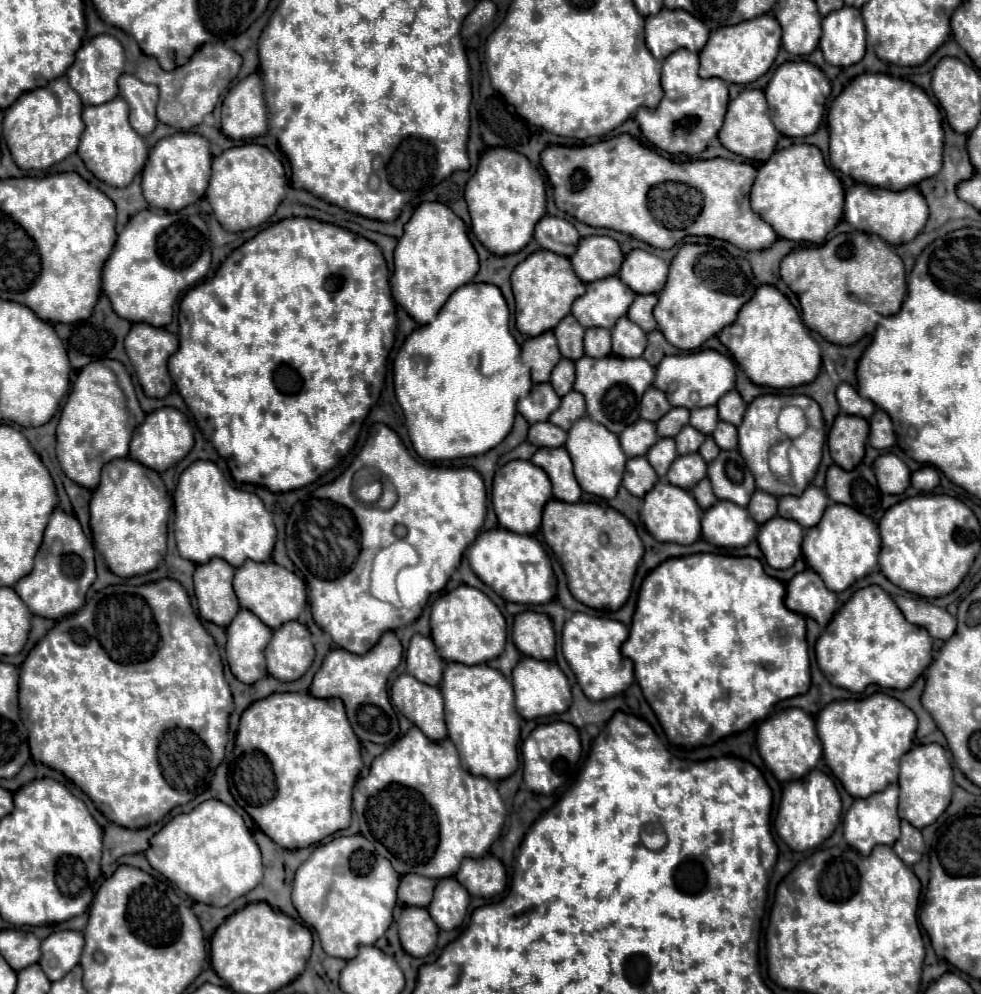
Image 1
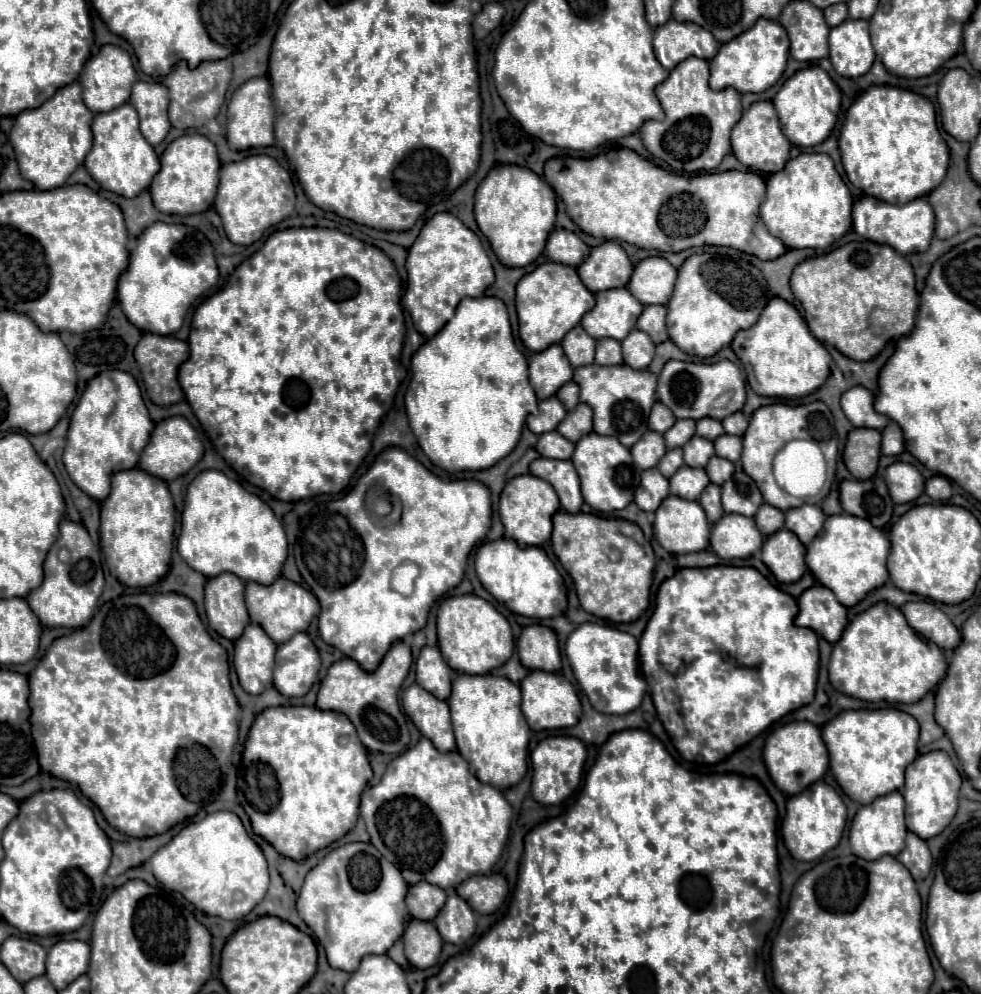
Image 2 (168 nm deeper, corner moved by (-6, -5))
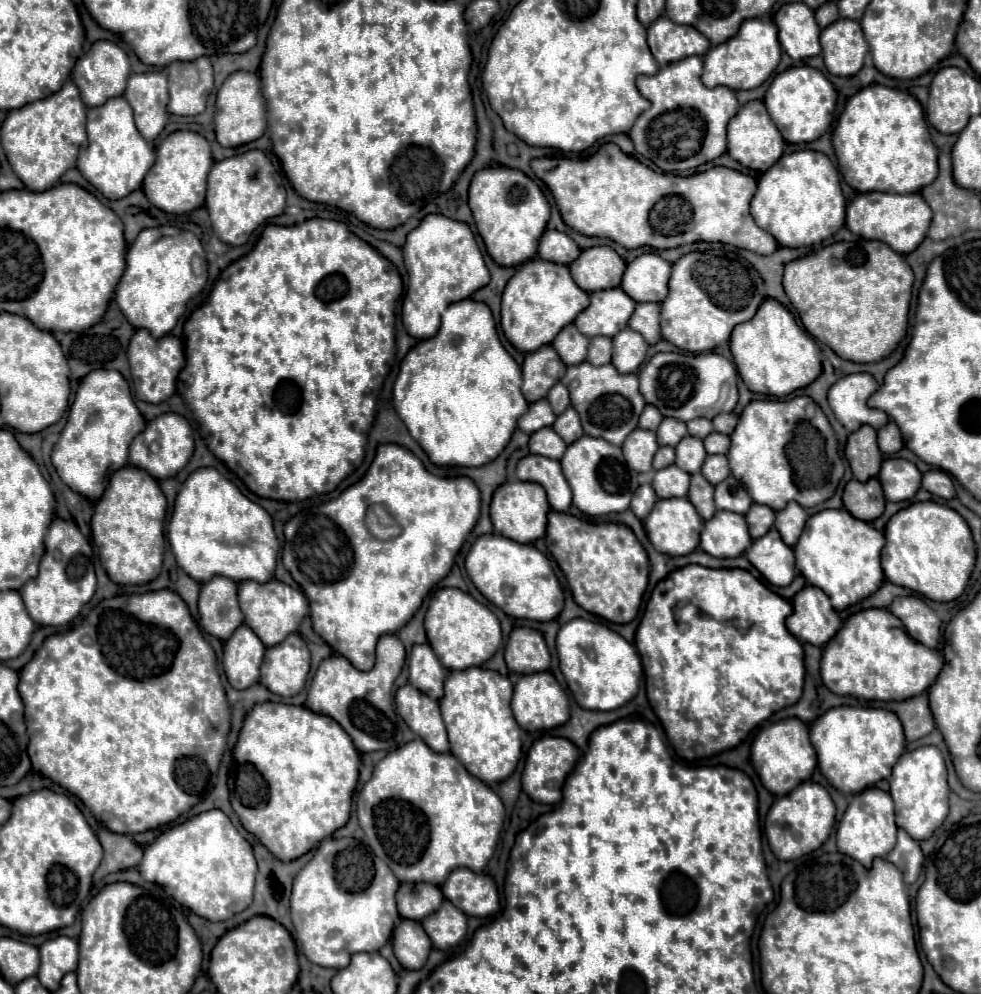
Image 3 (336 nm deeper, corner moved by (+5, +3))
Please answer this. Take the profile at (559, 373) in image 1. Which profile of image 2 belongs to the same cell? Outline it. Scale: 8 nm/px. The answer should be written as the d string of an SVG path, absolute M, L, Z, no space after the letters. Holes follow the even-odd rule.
M567 382L559 392L557 392L557 398L561 400L561 404L567 408L567 410L573 410L577 404L579 404L579 386L575 382Z

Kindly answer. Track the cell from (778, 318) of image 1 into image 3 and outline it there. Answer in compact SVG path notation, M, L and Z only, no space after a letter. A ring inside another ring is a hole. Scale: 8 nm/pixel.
M766 298L758 314L750 322L742 322L732 330L730 352L744 384L758 394L786 396L814 382L822 372L822 352L816 340L796 322L792 312L778 300Z

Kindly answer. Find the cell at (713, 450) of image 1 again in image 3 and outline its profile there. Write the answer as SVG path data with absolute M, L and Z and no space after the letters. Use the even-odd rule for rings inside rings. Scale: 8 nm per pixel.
M710 454L706 458L706 462L702 464L702 476L714 486L718 482L722 482L728 474L730 474L730 466L728 466L728 460L724 454Z

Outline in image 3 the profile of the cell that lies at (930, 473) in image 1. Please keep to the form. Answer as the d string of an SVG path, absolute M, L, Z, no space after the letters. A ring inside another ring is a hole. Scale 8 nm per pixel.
M928 470L922 476L922 488L934 496L940 496L940 498L952 498L954 496L952 478L942 470Z

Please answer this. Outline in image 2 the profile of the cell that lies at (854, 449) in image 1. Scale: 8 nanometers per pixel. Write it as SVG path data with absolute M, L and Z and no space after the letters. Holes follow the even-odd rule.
M853 428L849 432L843 462L857 480L869 480L879 466L881 432L869 428Z

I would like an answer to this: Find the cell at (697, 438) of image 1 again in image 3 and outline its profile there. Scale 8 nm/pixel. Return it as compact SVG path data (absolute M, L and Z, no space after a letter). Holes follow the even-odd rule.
M686 436L682 438L682 442L678 442L676 446L676 466L686 470L686 472L698 472L702 462L706 458L706 450L700 438L694 436Z

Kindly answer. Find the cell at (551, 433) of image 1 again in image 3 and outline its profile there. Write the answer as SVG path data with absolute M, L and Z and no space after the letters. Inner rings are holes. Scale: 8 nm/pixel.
M542 428L534 434L530 434L530 452L532 454L560 460L564 450L566 450L566 442L552 428Z

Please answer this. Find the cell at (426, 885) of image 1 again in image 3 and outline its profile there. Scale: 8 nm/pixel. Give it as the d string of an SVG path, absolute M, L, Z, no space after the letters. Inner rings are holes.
M400 884L398 888L398 912L402 918L422 920L442 904L444 896L438 886L430 884Z

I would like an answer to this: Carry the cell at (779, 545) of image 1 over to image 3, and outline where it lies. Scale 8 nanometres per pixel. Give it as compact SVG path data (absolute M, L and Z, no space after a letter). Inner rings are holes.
M774 528L752 542L750 550L746 550L746 558L774 586L788 586L796 576L794 552L782 542Z

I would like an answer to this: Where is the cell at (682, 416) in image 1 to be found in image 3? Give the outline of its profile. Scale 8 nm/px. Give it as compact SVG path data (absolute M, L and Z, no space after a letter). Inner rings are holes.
M664 418L656 430L660 446L676 446L686 434L686 424L678 422L676 418Z

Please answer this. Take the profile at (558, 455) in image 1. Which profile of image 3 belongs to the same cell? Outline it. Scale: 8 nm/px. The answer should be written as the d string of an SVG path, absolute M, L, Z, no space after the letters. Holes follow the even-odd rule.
M528 454L516 464L516 476L518 480L538 482L548 494L550 506L558 512L568 512L572 504L572 494L558 460Z

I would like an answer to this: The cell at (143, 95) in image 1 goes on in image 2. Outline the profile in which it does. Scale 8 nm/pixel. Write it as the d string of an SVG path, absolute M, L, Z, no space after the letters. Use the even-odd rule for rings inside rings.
M135 82L129 100L141 120L141 134L151 146L165 140L171 124L167 118L169 90L161 82Z

